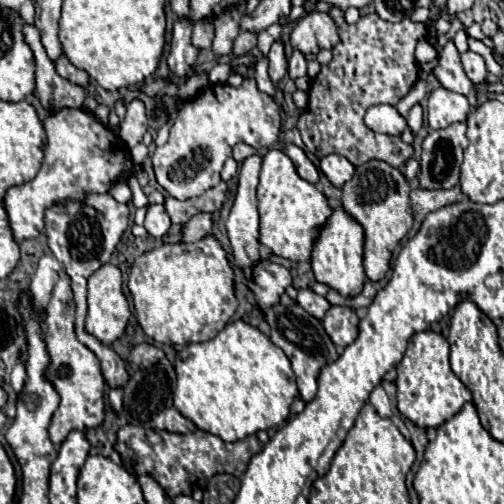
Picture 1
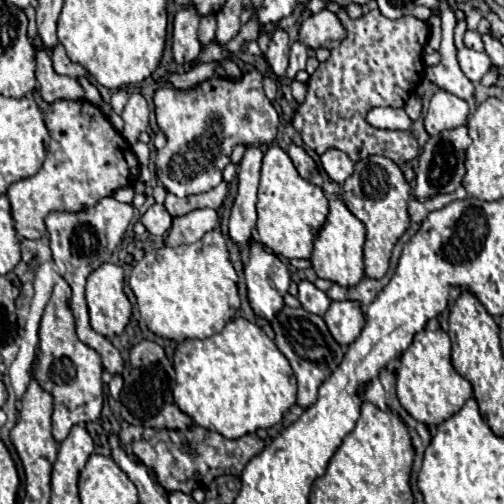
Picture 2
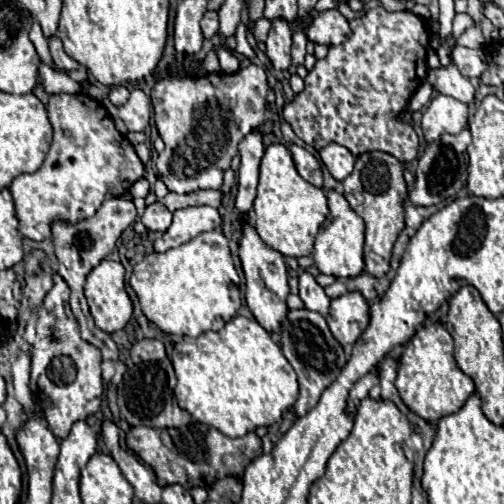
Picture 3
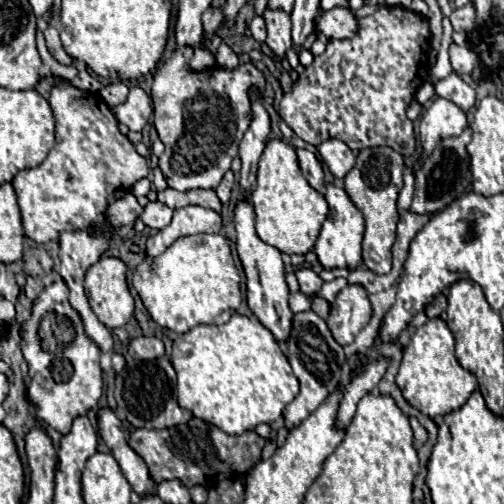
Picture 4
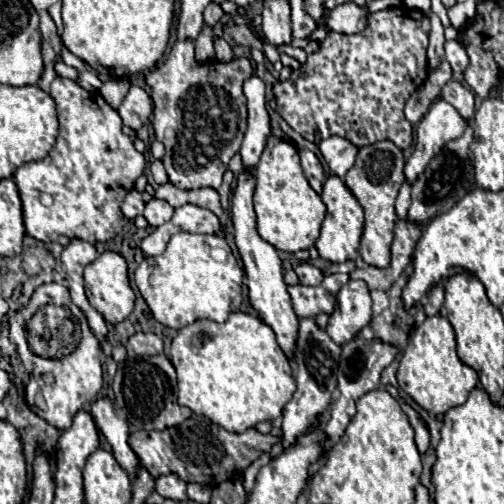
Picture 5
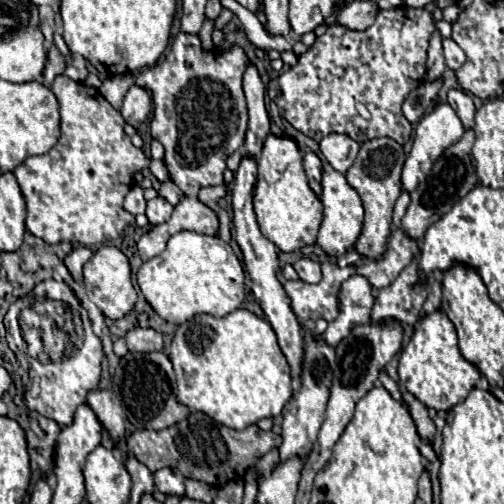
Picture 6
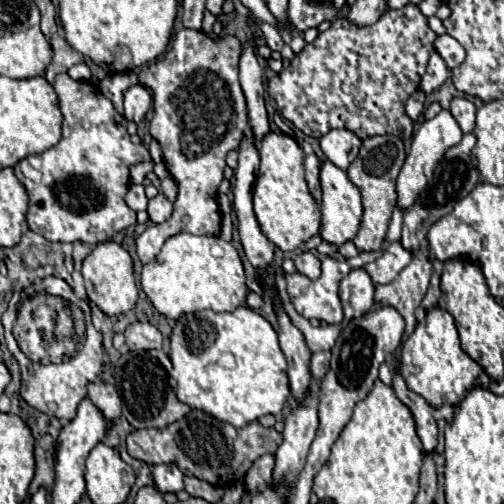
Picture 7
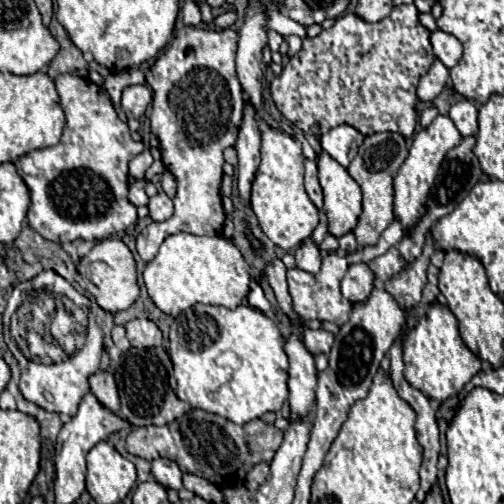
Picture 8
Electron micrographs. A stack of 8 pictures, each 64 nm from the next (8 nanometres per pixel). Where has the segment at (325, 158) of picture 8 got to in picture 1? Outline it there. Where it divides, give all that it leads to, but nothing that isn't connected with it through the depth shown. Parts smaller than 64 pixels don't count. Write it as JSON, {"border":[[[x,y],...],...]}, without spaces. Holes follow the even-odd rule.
{"border":[[[342,206],[334,208],[312,250],[312,270],[316,280],[338,290],[342,296],[356,296],[366,280],[362,266],[362,248],[364,248],[362,226]]]}

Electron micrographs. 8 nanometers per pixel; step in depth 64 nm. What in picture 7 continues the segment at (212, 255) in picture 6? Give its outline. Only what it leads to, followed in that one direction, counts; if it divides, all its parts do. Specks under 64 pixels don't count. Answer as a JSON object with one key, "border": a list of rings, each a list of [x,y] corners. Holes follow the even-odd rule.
{"border":[[[180,232],[168,238],[160,254],[142,268],[142,290],[154,308],[166,318],[180,318],[188,312],[212,308],[214,312],[232,312],[244,304],[248,288],[238,250],[218,236],[194,236]]]}

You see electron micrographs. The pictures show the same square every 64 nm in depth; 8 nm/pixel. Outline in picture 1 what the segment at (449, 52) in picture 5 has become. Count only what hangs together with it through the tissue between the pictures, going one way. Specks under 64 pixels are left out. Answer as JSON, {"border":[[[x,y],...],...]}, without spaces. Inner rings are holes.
{"border":[[[464,52],[460,54],[460,60],[462,60],[462,68],[466,72],[466,76],[474,82],[474,84],[480,84],[484,82],[486,78],[486,62],[480,54],[474,54],[474,52]]]}

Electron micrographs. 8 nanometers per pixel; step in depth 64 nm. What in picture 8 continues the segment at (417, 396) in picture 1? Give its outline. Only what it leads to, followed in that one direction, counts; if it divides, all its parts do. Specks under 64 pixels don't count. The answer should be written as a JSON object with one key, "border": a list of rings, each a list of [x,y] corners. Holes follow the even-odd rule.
{"border":[[[434,302],[406,336],[404,366],[404,376],[414,388],[424,392],[428,398],[444,402],[446,398],[460,392],[460,388],[464,388],[464,384],[482,370],[482,360],[462,342],[458,320],[450,308]]]}

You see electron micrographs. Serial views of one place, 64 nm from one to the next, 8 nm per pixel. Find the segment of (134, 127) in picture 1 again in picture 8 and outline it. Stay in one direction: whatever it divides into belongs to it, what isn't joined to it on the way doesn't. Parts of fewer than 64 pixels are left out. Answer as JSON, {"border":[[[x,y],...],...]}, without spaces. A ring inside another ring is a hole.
{"border":[[[134,84],[122,90],[120,106],[128,118],[140,118],[150,102],[152,102],[152,90],[146,84]]]}

